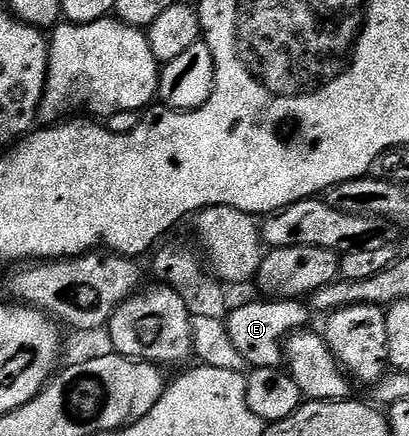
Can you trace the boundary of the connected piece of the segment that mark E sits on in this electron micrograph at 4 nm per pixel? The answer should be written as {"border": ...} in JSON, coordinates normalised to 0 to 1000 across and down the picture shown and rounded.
{"border":[[[636,686],[638,690],[609,690],[601,700],[589,700],[557,711],[555,743],[565,787],[575,791],[575,803],[594,819],[609,842],[619,846],[682,846],[689,844],[697,823],[697,782],[714,764],[733,764],[748,752],[756,736],[760,709],[743,688],[736,686]]]}

